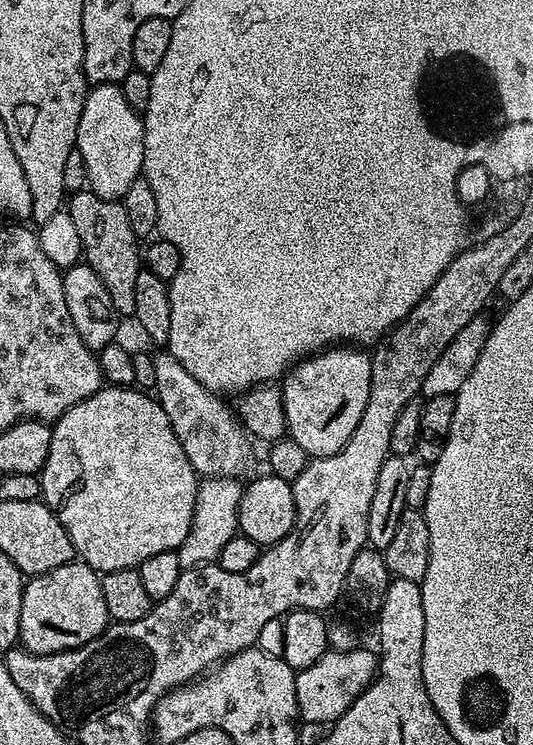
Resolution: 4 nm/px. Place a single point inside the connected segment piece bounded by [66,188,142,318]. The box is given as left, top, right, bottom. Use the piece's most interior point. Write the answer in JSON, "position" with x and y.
{"position":[109,245]}

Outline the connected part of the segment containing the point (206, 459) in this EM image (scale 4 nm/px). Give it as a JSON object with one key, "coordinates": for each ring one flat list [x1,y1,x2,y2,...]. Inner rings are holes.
{"coordinates":[[166,350,157,351,152,356,155,371,154,389,155,399,159,400,162,410,166,410,166,416,174,426,174,434,178,435,179,444,186,451,186,456,194,466,197,475,204,478,238,478,242,476,252,462,251,439,237,420,233,409,228,409,223,404,221,397,203,388,178,358,174,358]]}

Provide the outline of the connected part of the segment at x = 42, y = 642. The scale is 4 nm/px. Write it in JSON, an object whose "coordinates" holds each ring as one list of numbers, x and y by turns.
{"coordinates":[[73,562,66,566,58,566,58,570,50,570,41,576,33,576,25,583,18,640,27,652,54,654,77,648,101,636,109,623,110,617,106,610,106,598,102,598,100,576,86,563]]}

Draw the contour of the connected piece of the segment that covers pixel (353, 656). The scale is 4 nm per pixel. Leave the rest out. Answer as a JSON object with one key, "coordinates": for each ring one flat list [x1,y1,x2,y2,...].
{"coordinates":[[364,646,350,652,325,652,318,662,314,662,314,666,306,666,296,673,296,711,299,719,308,724,335,724,376,679,377,671,377,653,367,652]]}

